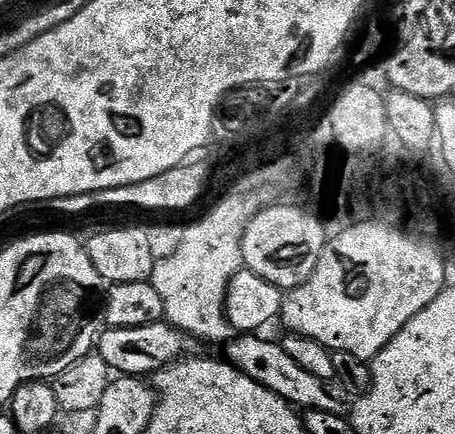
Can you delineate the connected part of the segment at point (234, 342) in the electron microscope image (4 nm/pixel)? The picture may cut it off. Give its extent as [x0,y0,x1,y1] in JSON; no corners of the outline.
[225,334,348,416]

